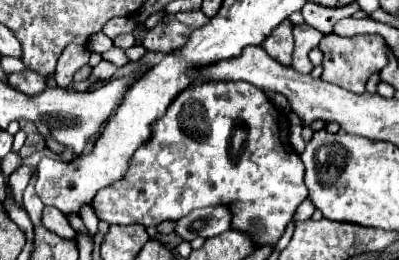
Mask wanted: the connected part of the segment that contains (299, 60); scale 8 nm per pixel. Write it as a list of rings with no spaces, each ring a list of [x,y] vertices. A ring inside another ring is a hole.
[[[306,23],[294,25],[294,41],[296,43],[294,43],[294,63],[292,63],[292,67],[298,73],[308,75],[314,69],[314,65],[308,59],[308,53],[314,47],[318,47],[320,39],[322,39],[322,33],[318,29],[314,29],[314,27],[306,25]]]

